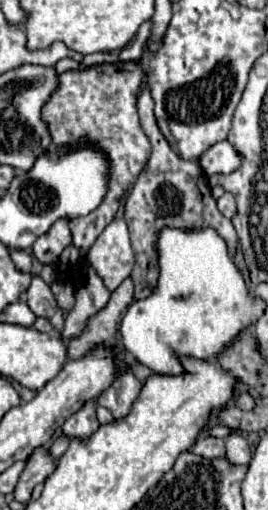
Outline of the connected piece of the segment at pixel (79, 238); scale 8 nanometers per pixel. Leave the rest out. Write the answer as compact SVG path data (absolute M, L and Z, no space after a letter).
M117 62L117 64L101 64L85 70L69 70L57 76L57 88L51 92L51 98L43 106L43 122L47 122L51 140L55 146L73 146L81 140L93 140L99 148L109 154L111 160L111 180L109 192L103 204L83 218L71 220L73 244L81 250L81 260L85 252L91 248L95 238L103 232L103 228L115 218L121 196L135 182L143 166L147 164L151 142L143 134L139 124L135 98L141 88L143 70L137 62Z

